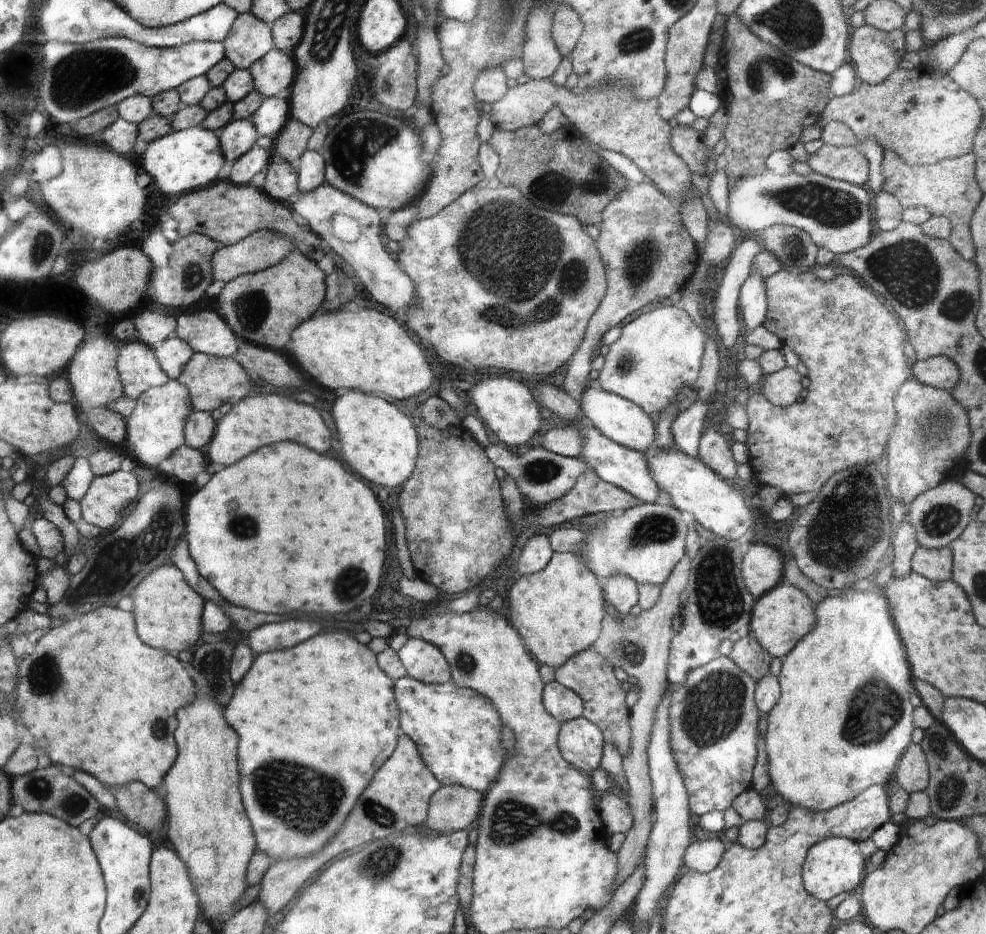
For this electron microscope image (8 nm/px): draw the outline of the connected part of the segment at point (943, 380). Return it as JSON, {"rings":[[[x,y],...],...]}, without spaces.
{"rings":[[[936,355],[926,360],[914,360],[912,365],[914,380],[937,389],[953,390],[958,384],[958,365],[946,355]]]}

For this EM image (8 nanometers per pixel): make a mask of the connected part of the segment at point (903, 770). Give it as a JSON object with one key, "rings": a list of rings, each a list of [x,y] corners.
{"rings":[[[912,743],[896,770],[898,784],[908,793],[926,790],[929,784],[930,772],[927,755],[923,747]]]}

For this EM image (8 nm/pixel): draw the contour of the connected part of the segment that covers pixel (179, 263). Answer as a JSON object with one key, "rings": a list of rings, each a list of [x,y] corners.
{"rings":[[[190,234],[175,244],[176,256],[170,258],[166,272],[170,272],[170,278],[178,278],[180,282],[184,280],[184,294],[180,300],[176,300],[176,308],[186,308],[196,304],[210,286],[213,269],[210,258],[214,258],[216,250],[222,244],[202,234]]]}

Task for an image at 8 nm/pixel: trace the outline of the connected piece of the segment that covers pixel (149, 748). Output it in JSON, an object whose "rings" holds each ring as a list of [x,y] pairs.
{"rings":[[[99,605],[90,612],[72,616],[64,626],[60,626],[62,622],[55,623],[36,644],[36,652],[20,664],[21,682],[16,690],[20,698],[16,700],[24,712],[24,726],[28,726],[54,762],[92,774],[104,787],[127,785],[136,780],[155,789],[176,760],[176,710],[197,702],[194,684],[174,656],[140,642],[132,612]]]}

